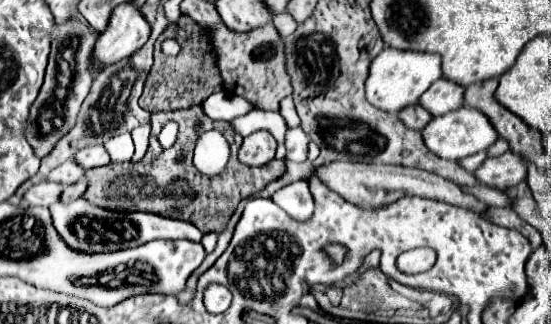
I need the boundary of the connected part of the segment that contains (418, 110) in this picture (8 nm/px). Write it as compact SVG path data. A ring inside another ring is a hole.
M417 103L417 105L411 105L411 107L401 109L401 111L399 111L399 119L401 119L407 127L411 127L411 129L423 129L423 127L431 121L431 113Z

